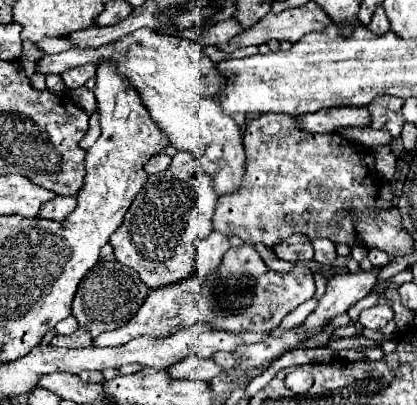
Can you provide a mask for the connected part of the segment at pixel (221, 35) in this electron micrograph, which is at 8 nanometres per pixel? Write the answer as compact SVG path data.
M229 18L229 20L223 20L223 22L211 26L209 30L205 30L205 32L201 34L201 38L199 38L199 44L201 44L201 46L209 46L209 44L221 46L221 44L225 44L227 40L231 40L233 34L239 34L239 32L241 32L239 22L233 20L233 18Z

